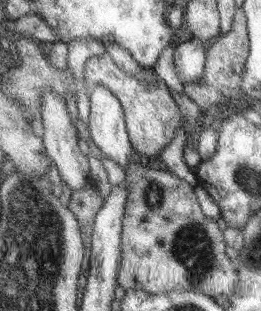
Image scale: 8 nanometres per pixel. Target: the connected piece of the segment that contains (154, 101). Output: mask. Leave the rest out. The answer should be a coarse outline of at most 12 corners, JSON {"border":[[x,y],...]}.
{"border":[[107,53],[85,61],[89,89],[123,105],[143,161],[161,155],[183,117],[163,81],[145,87]]}

